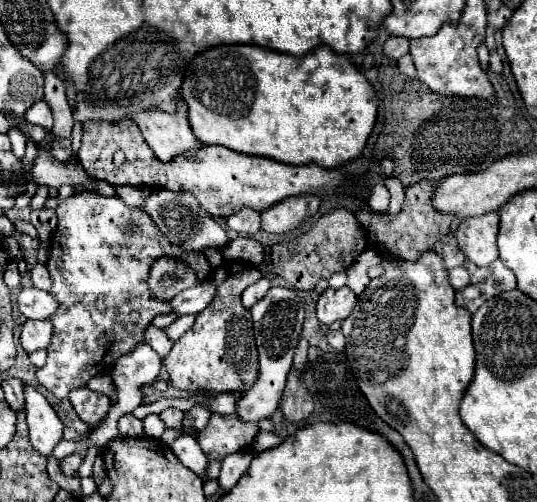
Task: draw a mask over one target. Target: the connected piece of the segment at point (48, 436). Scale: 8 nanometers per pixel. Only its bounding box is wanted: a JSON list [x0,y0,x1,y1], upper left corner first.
[25,385,63,457]

